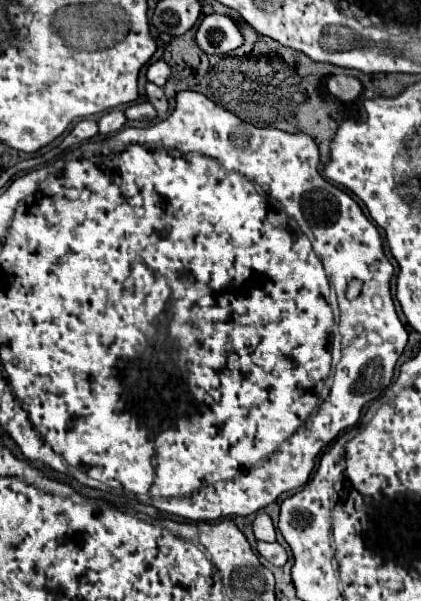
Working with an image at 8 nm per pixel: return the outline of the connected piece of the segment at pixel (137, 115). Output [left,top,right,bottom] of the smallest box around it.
[124,103,158,121]

